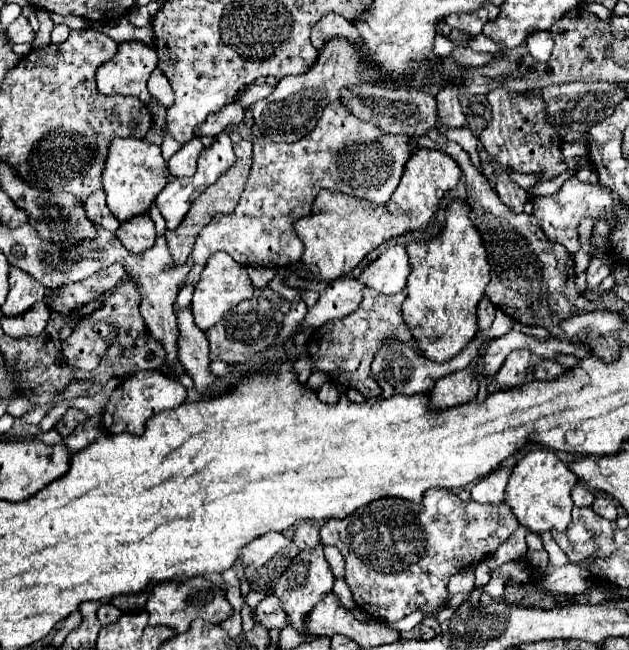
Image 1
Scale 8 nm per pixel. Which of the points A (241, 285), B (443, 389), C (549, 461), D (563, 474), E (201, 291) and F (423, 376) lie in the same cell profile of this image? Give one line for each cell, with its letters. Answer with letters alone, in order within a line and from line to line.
A E
B
C D
F

